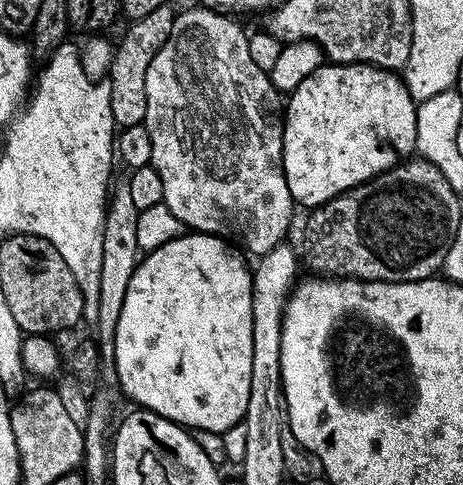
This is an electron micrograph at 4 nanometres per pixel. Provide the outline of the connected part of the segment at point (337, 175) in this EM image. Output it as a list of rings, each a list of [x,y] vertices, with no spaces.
[[[323,63],[284,104],[282,165],[295,205],[313,210],[415,155],[417,107],[403,77],[375,64]]]

